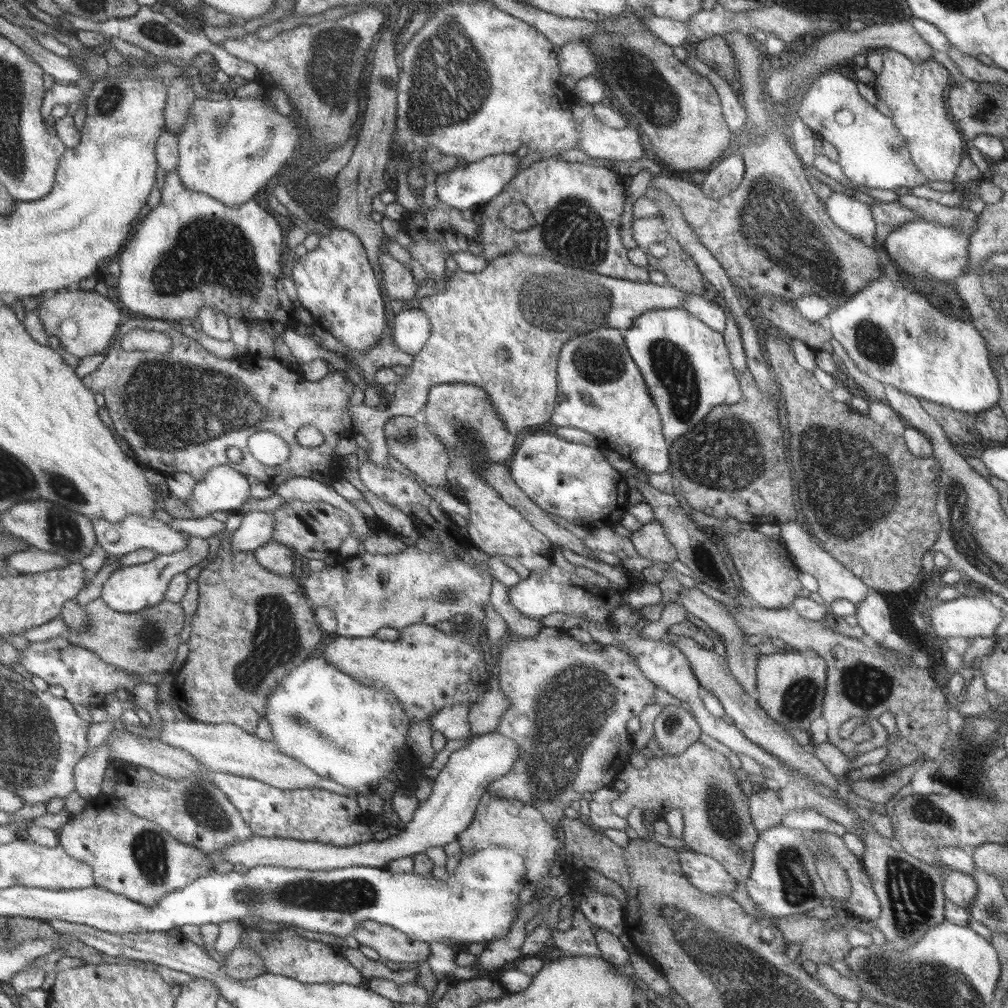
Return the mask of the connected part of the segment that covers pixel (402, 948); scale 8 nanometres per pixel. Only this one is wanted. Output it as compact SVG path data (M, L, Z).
M364 920L356 924L351 935L364 946L374 948L376 952L392 962L409 962L416 965L431 958L431 945L414 936L400 932L396 928L379 924L372 920Z

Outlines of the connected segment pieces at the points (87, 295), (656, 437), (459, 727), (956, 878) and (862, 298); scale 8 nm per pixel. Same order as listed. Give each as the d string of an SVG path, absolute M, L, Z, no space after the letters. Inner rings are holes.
M79 288L55 291L53 295L46 294L41 300L42 304L35 309L35 313L46 332L58 337L65 351L80 359L94 354L106 354L106 348L113 342L112 336L116 336L116 330L121 327L122 308L95 290L85 291Z
M598 328L568 340L559 353L559 398L551 424L590 433L630 461L638 474L637 469L663 474L671 466L672 444L662 435L655 401L628 352L626 338L616 328Z
M470 703L446 706L429 718L428 722L439 739L470 739L471 726L468 722Z
M948 869L944 876L944 898L956 906L967 907L979 891L975 878L970 873L961 873Z
M883 277L872 281L872 283L868 283L868 286L864 287L864 290L858 291L858 293L852 296L846 303L833 309L828 315L826 324L831 330L833 339L840 342L850 356L850 359L856 363L860 371L872 379L880 381L884 386L898 388L904 391L904 393L912 394L912 396L918 397L919 399L924 398L930 402L935 402L936 404L941 404L960 412L980 413L998 405L998 400L1000 400L999 379L991 365L989 351L987 350L987 345L981 333L974 327L973 322L970 322L970 320L956 320L954 315L956 314L953 313L953 316L948 316L944 310L934 308L934 306L928 302L926 296L922 296L922 294L918 294L918 292L910 292L906 286L902 286L902 282L898 284L896 280Z

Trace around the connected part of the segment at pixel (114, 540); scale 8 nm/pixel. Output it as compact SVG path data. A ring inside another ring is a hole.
M130 515L122 522L113 523L102 518L92 519L96 537L108 556L120 558L140 548L147 548L156 551L160 555L169 555L180 552L188 547L188 539L182 536L182 533L170 528L168 524L155 519L154 517L144 517L140 515Z

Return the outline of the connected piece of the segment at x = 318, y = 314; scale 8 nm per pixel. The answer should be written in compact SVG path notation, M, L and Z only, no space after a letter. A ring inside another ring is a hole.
M333 227L328 235L320 236L320 242L314 250L308 251L303 257L292 258L290 276L294 279L300 305L312 315L315 323L328 330L347 348L361 352L373 346L381 338L383 329L388 324L382 284L366 254L364 244L356 234L352 234L352 231Z

